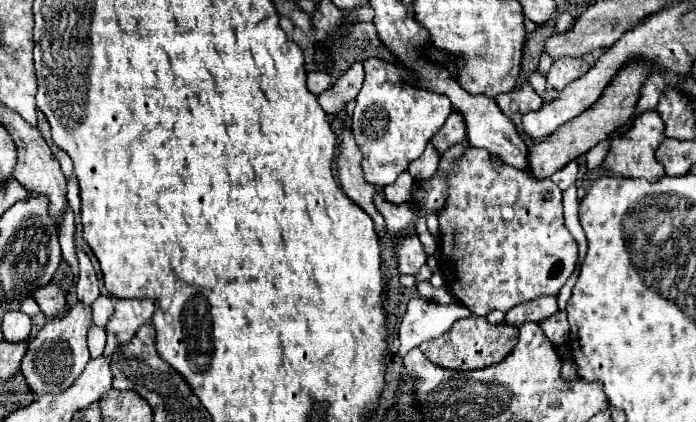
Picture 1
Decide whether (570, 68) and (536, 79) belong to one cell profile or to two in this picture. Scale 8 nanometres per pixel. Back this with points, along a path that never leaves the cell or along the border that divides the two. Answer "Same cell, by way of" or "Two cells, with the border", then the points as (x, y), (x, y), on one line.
Two cells, with the border (546, 75), (546, 90), (547, 93), (552, 97), (552, 100)

